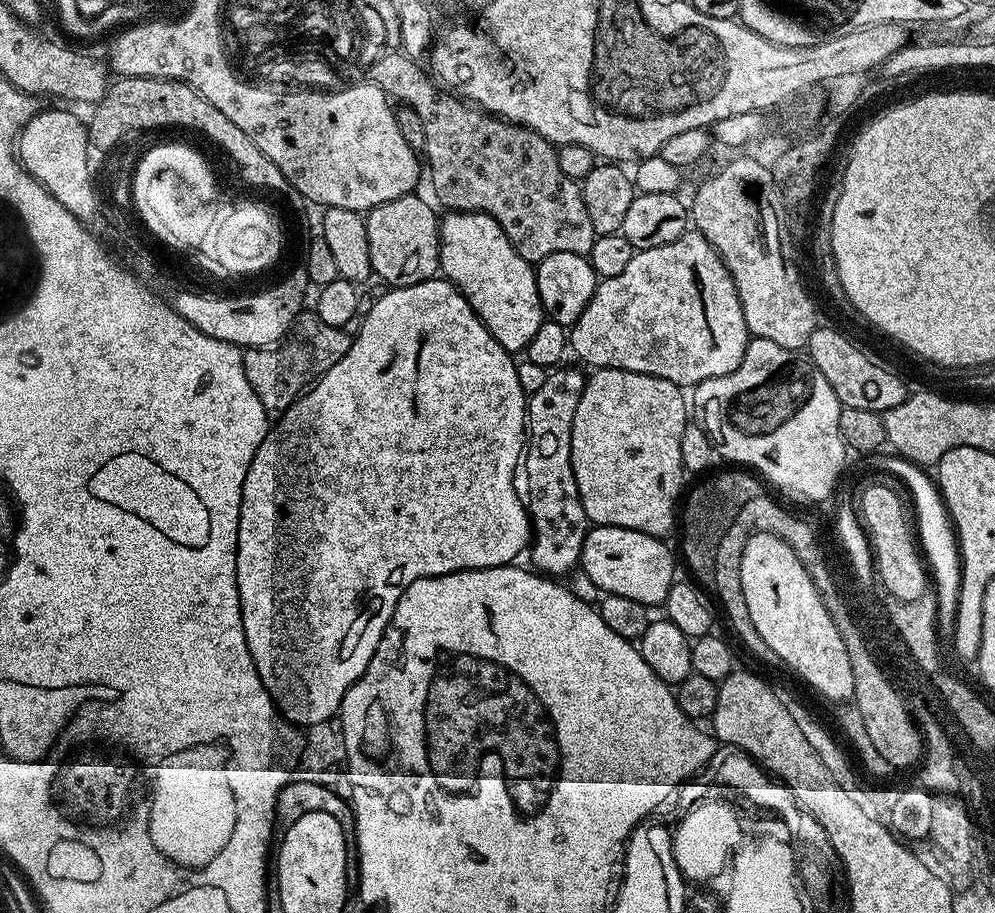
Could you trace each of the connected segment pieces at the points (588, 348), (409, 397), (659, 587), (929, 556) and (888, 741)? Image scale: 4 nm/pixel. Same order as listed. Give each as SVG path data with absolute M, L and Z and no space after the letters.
M695 230L685 232L683 236L666 246L641 248L633 251L630 262L626 265L626 270L622 270L622 274L614 274L614 278L603 278L597 283L586 310L582 310L582 314L570 328L571 351L573 353L576 351L578 359L592 364L591 367L593 369L621 368L638 374L650 374L654 378L669 380L681 386L695 386L706 382L710 378L718 378L738 370L738 366L746 354L746 346L749 339L750 333L746 326L746 318L742 314L742 302L738 298L738 290L734 286L734 278L730 274L730 270L722 262L722 258L717 254L713 244L703 234Z
M433 278L433 279L431 279L431 280L423 280L423 281L422 281L422 282L418 282L418 283L417 283L417 284L411 284L411 285L410 285L410 286L406 286L406 287L405 287L405 288L392 288L392 289L391 289L391 290L388 290L388 293L386 293L386 294L385 294L385 296L384 296L384 297L382 297L382 298L381 298L381 300L380 300L380 301L378 301L378 302L377 302L377 304L376 304L376 305L374 305L374 306L373 306L373 308L372 308L372 309L370 309L370 310L369 310L369 312L368 312L368 317L366 317L366 318L365 318L365 320L364 320L364 325L362 325L362 326L361 326L361 328L360 328L360 333L358 333L358 334L357 334L357 333L355 333L355 335L353 335L353 336L352 336L352 345L351 345L351 346L350 346L350 350L346 350L346 354L345 354L345 355L344 355L344 357L343 357L343 358L342 358L342 359L340 359L340 360L339 360L339 361L338 361L338 362L334 362L334 366L330 366L330 370L326 370L326 371L325 371L325 372L324 372L324 375L323 375L323 376L321 376L321 377L320 377L320 379L319 379L319 380L317 380L317 381L315 381L315 383L313 383L313 384L312 384L312 385L311 385L311 387L309 387L309 388L308 388L308 389L307 389L307 391L305 391L305 392L304 392L304 393L303 393L303 394L301 394L301 395L299 395L299 396L297 396L297 397L296 397L296 401L295 401L295 402L293 402L293 403L292 403L292 404L291 404L291 405L290 405L290 406L289 406L289 407L288 407L288 409L286 409L286 411L284 411L284 414L283 414L283 416L281 416L281 417L279 417L279 419L277 419L277 420L276 420L276 421L275 421L275 423L273 423L273 424L272 424L272 425L271 425L271 427L269 427L269 429L268 429L268 433L267 433L267 434L266 434L266 438L265 438L265 439L264 439L264 441L263 441L263 442L262 442L262 446L258 446L258 450L257 450L257 451L256 451L256 453L255 453L255 454L254 454L254 462L250 462L250 470L249 470L249 471L248 471L248 473L247 473L247 474L246 474L246 482L245 482L245 483L244 483L244 485L243 485L243 486L242 486L242 506L241 506L241 507L240 507L240 521L239 521L239 522L238 522L238 546L237 546L237 547L236 547L236 581L237 581L237 582L238 582L238 594L239 594L239 595L240 595L240 613L241 613L241 614L242 614L242 626L243 626L243 627L244 627L244 633L245 633L245 634L246 634L246 646L247 646L247 647L248 647L248 649L249 649L249 650L250 650L250 658L254 658L254 666L255 666L255 667L256 667L256 669L257 669L257 670L258 670L258 674L259 674L259 675L260 675L260 677L261 677L261 678L262 678L262 686L266 686L266 690L267 690L267 691L268 691L268 693L269 693L269 694L270 694L270 698L271 698L271 699L272 699L272 701L273 701L273 702L274 702L274 703L276 703L276 708L277 708L277 710L279 710L279 711L280 711L280 714L281 714L281 716L283 716L283 717L284 717L284 719L285 719L285 720L289 720L289 721L290 721L290 723L291 723L291 724L295 724L295 725L297 725L297 726L307 726L307 725L309 725L309 724L327 724L327 723L329 723L329 721L331 721L331 720L332 720L332 719L333 719L333 717L335 717L335 716L336 716L336 715L337 715L337 713L339 713L339 711L340 711L340 704L341 704L341 703L342 703L342 701L343 701L343 700L344 700L344 696L345 696L345 694L346 694L346 693L348 693L348 688L349 688L349 686L350 686L350 685L351 685L351 684L355 684L355 683L356 683L356 681L357 681L357 680L359 680L359 679L360 679L360 676L361 676L361 675L362 675L362 674L363 674L363 672L364 672L364 671L365 671L365 670L366 670L366 666L367 666L367 665L368 665L368 663L369 663L369 662L370 662L370 658L374 658L374 650L378 650L378 642L379 642L379 641L380 641L380 639L381 639L381 638L383 638L383 637L384 637L384 631L385 631L385 630L386 630L386 626L387 626L387 625L388 625L388 623L389 623L389 622L390 622L390 618L391 618L391 617L392 617L392 615L393 615L393 614L394 614L394 610L395 610L395 609L396 609L396 607L397 607L397 606L398 606L398 602L399 602L399 601L400 601L400 599L401 599L401 598L402 598L402 594L403 594L403 593L404 593L404 591L405 591L405 590L406 590L406 589L407 589L407 588L409 588L409 587L410 587L410 586L411 586L411 584L413 584L413 583L414 583L414 582L418 582L418 581L419 581L419 580L421 580L421 579L422 579L422 578L426 578L426 577L427 577L427 576L445 576L445 575L446 575L446 574L450 574L450 573L451 573L451 572L469 572L469 570L471 570L471 568L502 568L502 567L505 567L505 566L508 566L508 565L511 565L511 564L512 564L512 563L513 563L513 561L515 561L515 560L512 560L512 559L514 559L514 558L515 558L515 556L516 556L516 555L518 555L518 554L519 554L519 552L520 552L520 551L522 551L522 550L523 550L523 548L524 548L524 551L525 551L525 549L527 549L527 548L528 548L528 547L529 547L529 544L530 544L530 537L531 537L531 534L532 534L532 526L531 526L531 523L530 523L530 521L529 521L529 519L528 519L528 509L527 509L527 507L526 507L526 504L525 504L525 501L524 501L524 500L523 500L523 499L522 499L522 496L521 496L521 493L520 493L520 496L519 496L519 494L518 494L518 493L516 493L516 476L517 476L517 480L518 480L518 469L519 469L519 468L520 468L520 467L521 467L521 464L522 464L522 457L523 457L523 455L524 455L524 453L525 453L525 451L526 451L526 394L525 394L525 393L524 393L524 391L523 391L523 390L522 390L522 386L521 386L521 385L520 385L520 383L519 383L519 382L518 382L518 370L517 370L517 369L516 369L516 366L517 366L517 361L516 361L516 360L515 360L515 359L513 359L513 357L512 357L512 356L511 356L511 355L509 355L509 353L507 353L507 352L505 352L505 350L504 350L504 347L503 347L503 346L501 346L501 345L500 345L500 344L499 344L499 342L498 342L498 341L496 341L496 339L494 339L494 338L493 338L493 337L492 337L492 335L490 335L490 333L489 333L489 332L488 332L488 331L487 331L487 330L486 330L486 326L485 326L485 325L484 325L484 323L483 323L483 322L482 322L482 321L481 321L481 320L479 320L479 319L478 319L478 317L477 317L477 316L476 316L476 315L475 315L475 314L474 314L474 310L473 310L473 309L472 309L472 308L471 308L471 306L469 306L469 304L468 304L468 303L467 303L467 302L466 302L466 298L465 298L465 297L464 297L464 295L462 295L462 293L461 293L461 292L460 292L460 291L459 291L459 290L458 290L458 289L456 289L456 287L455 287L455 286L453 286L453 285L452 285L452 284L450 284L450 283L448 283L448 281L447 281L447 280L445 280L445 279L443 279L443 278Z
M589 527L580 555L582 571L588 575L590 582L600 587L601 593L610 596L622 594L622 598L634 598L634 602L645 606L663 605L670 594L670 586L678 576L672 552L664 543L661 537L638 530Z
M890 452L869 453L866 464L874 470L890 472L898 476L909 488L914 506L914 520L916 523L916 534L919 545L924 553L925 561L928 563L930 574L934 576L936 588L934 592L937 597L937 635L944 640L951 639L956 624L957 600L961 586L961 566L959 543L956 539L955 527L944 505L943 496L940 495L937 485L933 479L923 473L919 465L913 464L903 457Z
M761 494L758 498L750 498L750 502L746 502L742 510L738 510L738 518L734 518L734 522L736 528L749 528L752 533L769 532L781 536L792 547L794 554L802 562L806 574L810 574L818 594L824 597L826 610L832 616L834 626L838 626L838 634L842 634L842 640L848 640L846 654L850 654L850 670L854 670L854 706L862 714L862 722L866 722L870 742L874 742L878 754L882 754L882 758L890 762L892 769L908 768L912 763L915 765L922 756L922 742L918 738L918 732L912 730L900 706L900 700L896 698L896 693L885 684L883 676L880 676L876 665L864 651L864 646L856 635L854 622L850 614L846 614L841 607L840 599L837 599L836 592L833 591L832 582L824 570L824 565L820 563L820 555L814 549L811 532L804 527L804 519L803 515L795 516L790 509L783 508L776 500L771 500L768 494Z

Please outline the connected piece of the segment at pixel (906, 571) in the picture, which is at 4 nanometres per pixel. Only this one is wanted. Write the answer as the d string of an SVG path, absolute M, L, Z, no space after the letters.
M872 484L861 494L858 512L862 517L863 527L870 537L874 567L880 580L886 582L888 588L898 596L917 600L918 597L925 595L926 564L918 551L918 544L914 539L914 528L910 523L909 513L908 516L904 513L904 504L900 501L899 494L884 484Z

